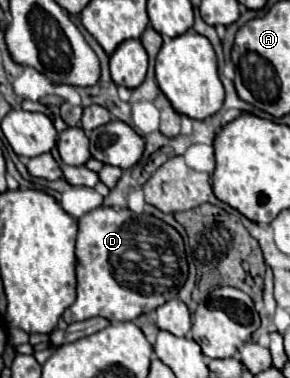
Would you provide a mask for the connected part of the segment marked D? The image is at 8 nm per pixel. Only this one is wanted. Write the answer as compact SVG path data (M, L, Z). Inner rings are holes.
M95 208L87 212L79 220L79 234L77 234L77 300L73 306L69 306L63 314L63 320L67 324L89 320L95 316L107 318L109 322L129 322L135 320L141 314L147 314L155 310L157 306L165 304L167 300L175 298L179 288L187 280L187 258L185 258L185 248L183 248L183 238L179 236L177 230L167 226L165 222L147 216L145 214L145 226L143 218L137 216L131 210L113 210L113 208Z

